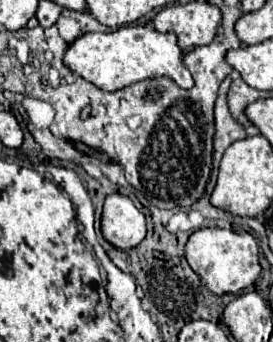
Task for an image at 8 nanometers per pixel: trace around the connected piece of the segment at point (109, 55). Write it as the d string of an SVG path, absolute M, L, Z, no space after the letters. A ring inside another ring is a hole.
M130 25L112 33L86 33L68 45L64 63L70 71L110 93L124 89L126 85L146 81L150 77L168 77L182 89L190 89L194 85L192 75L184 65L184 53L178 47L176 35L158 33L148 25Z

